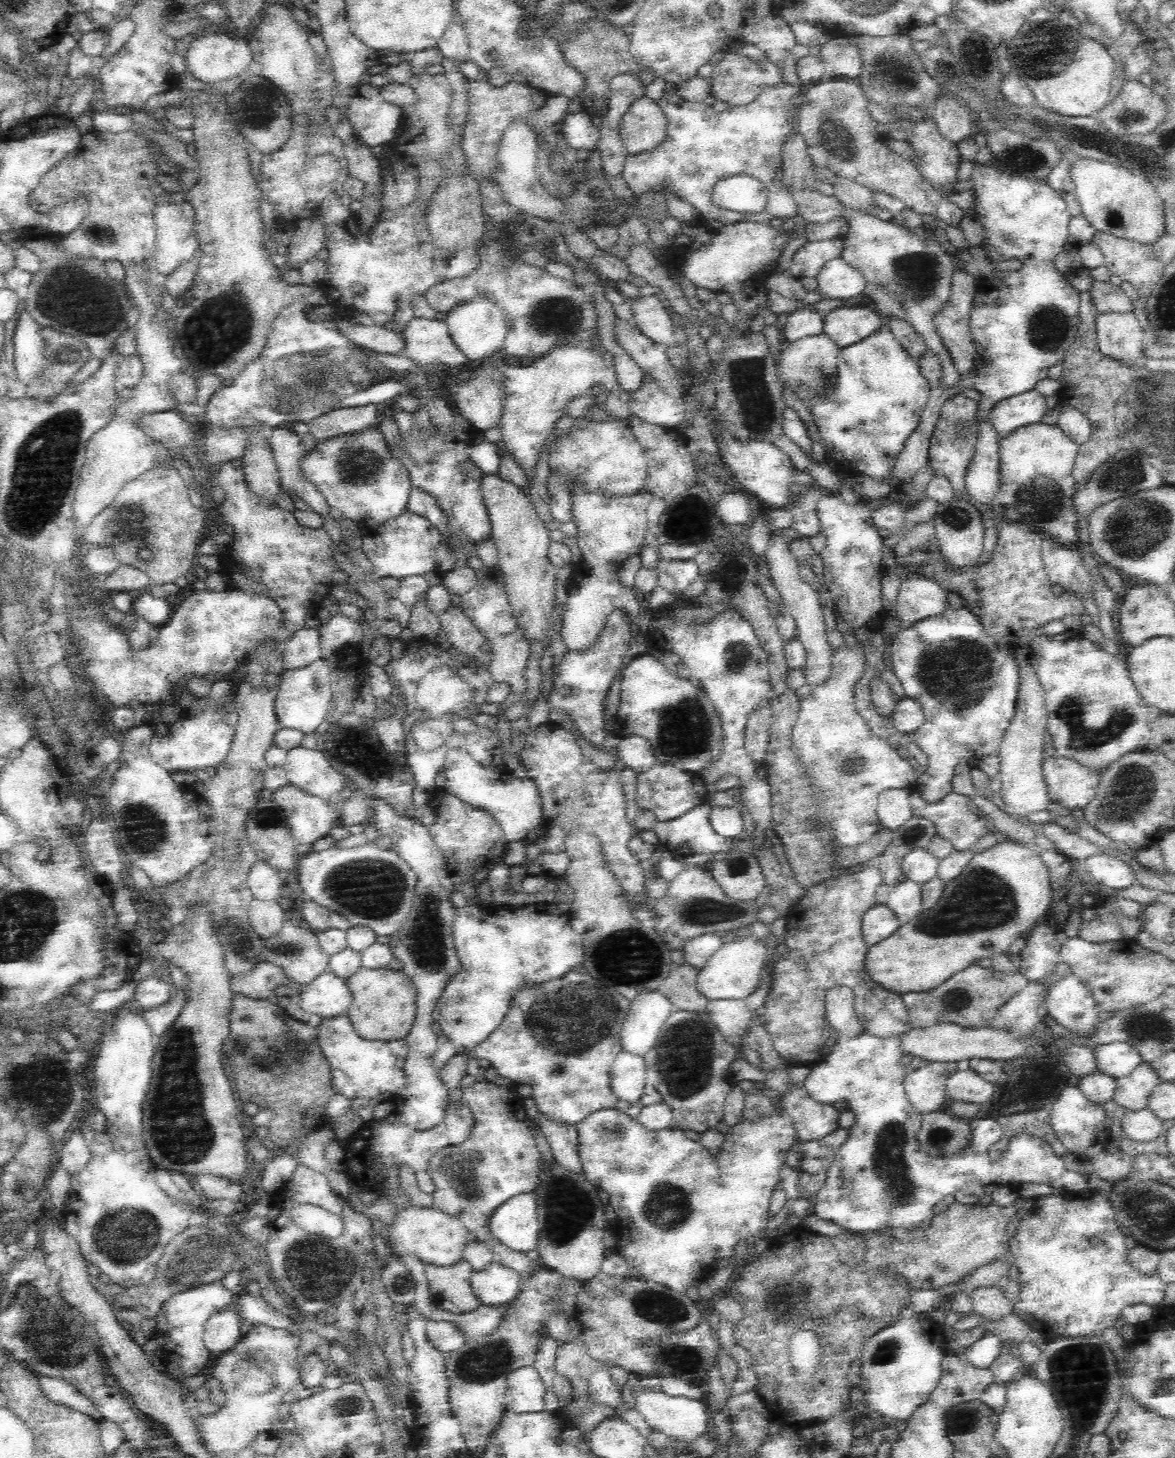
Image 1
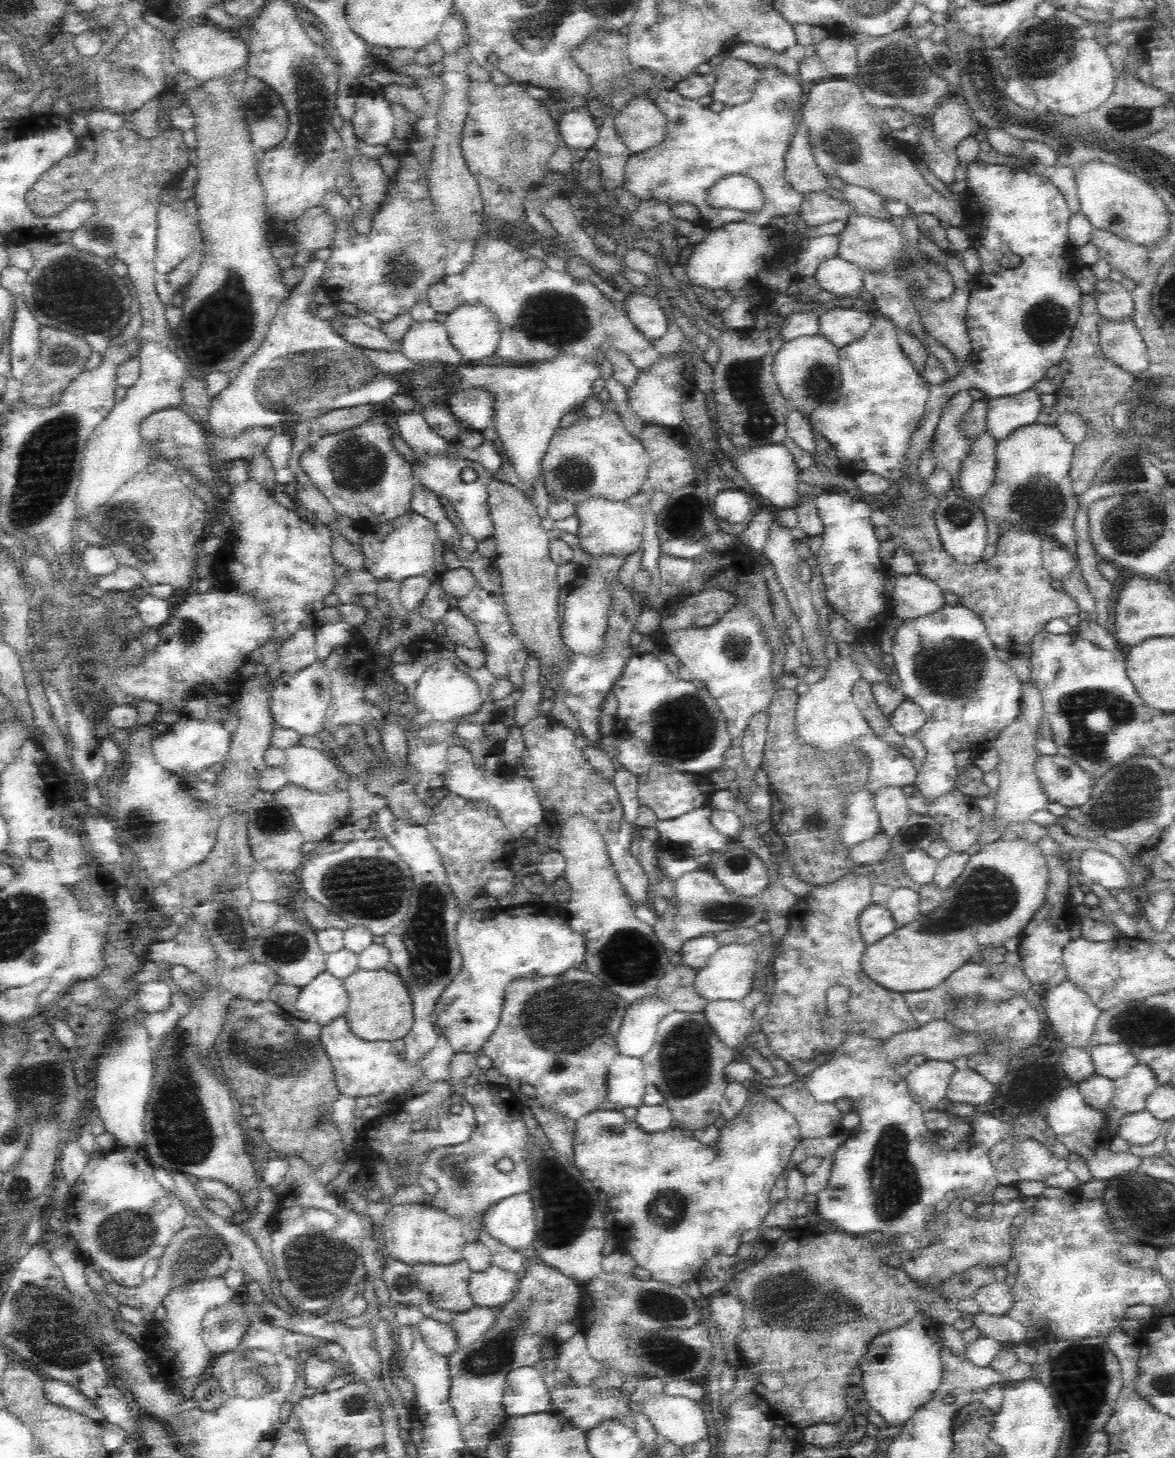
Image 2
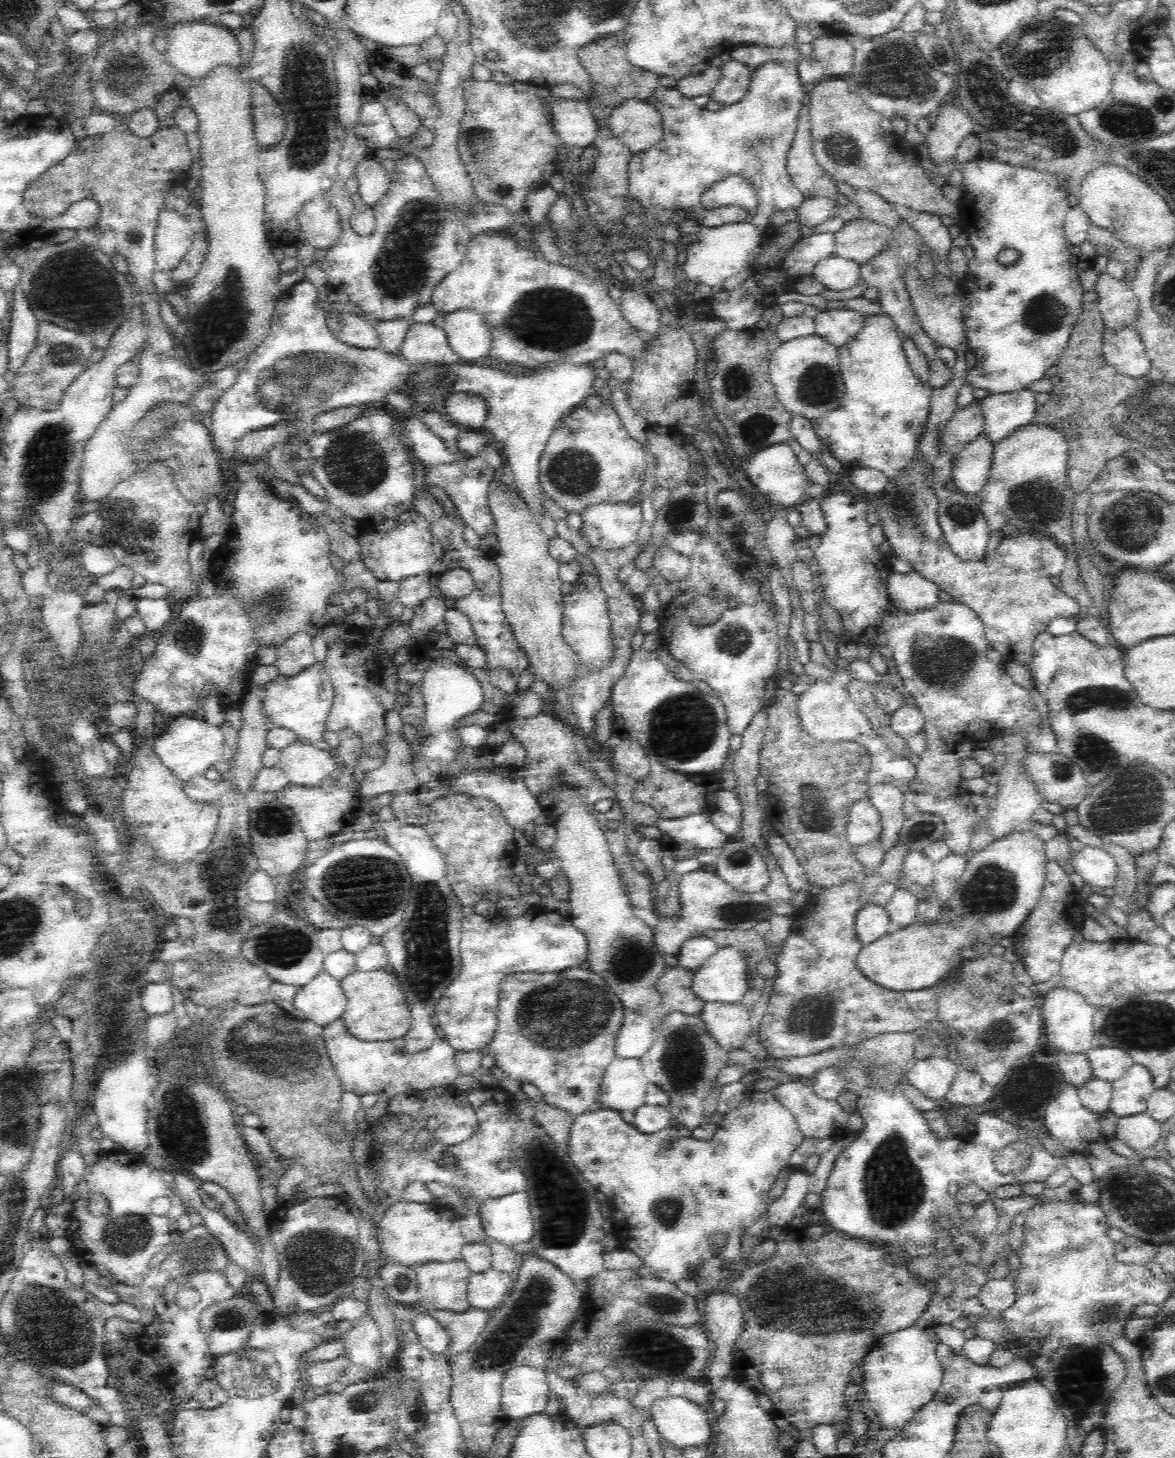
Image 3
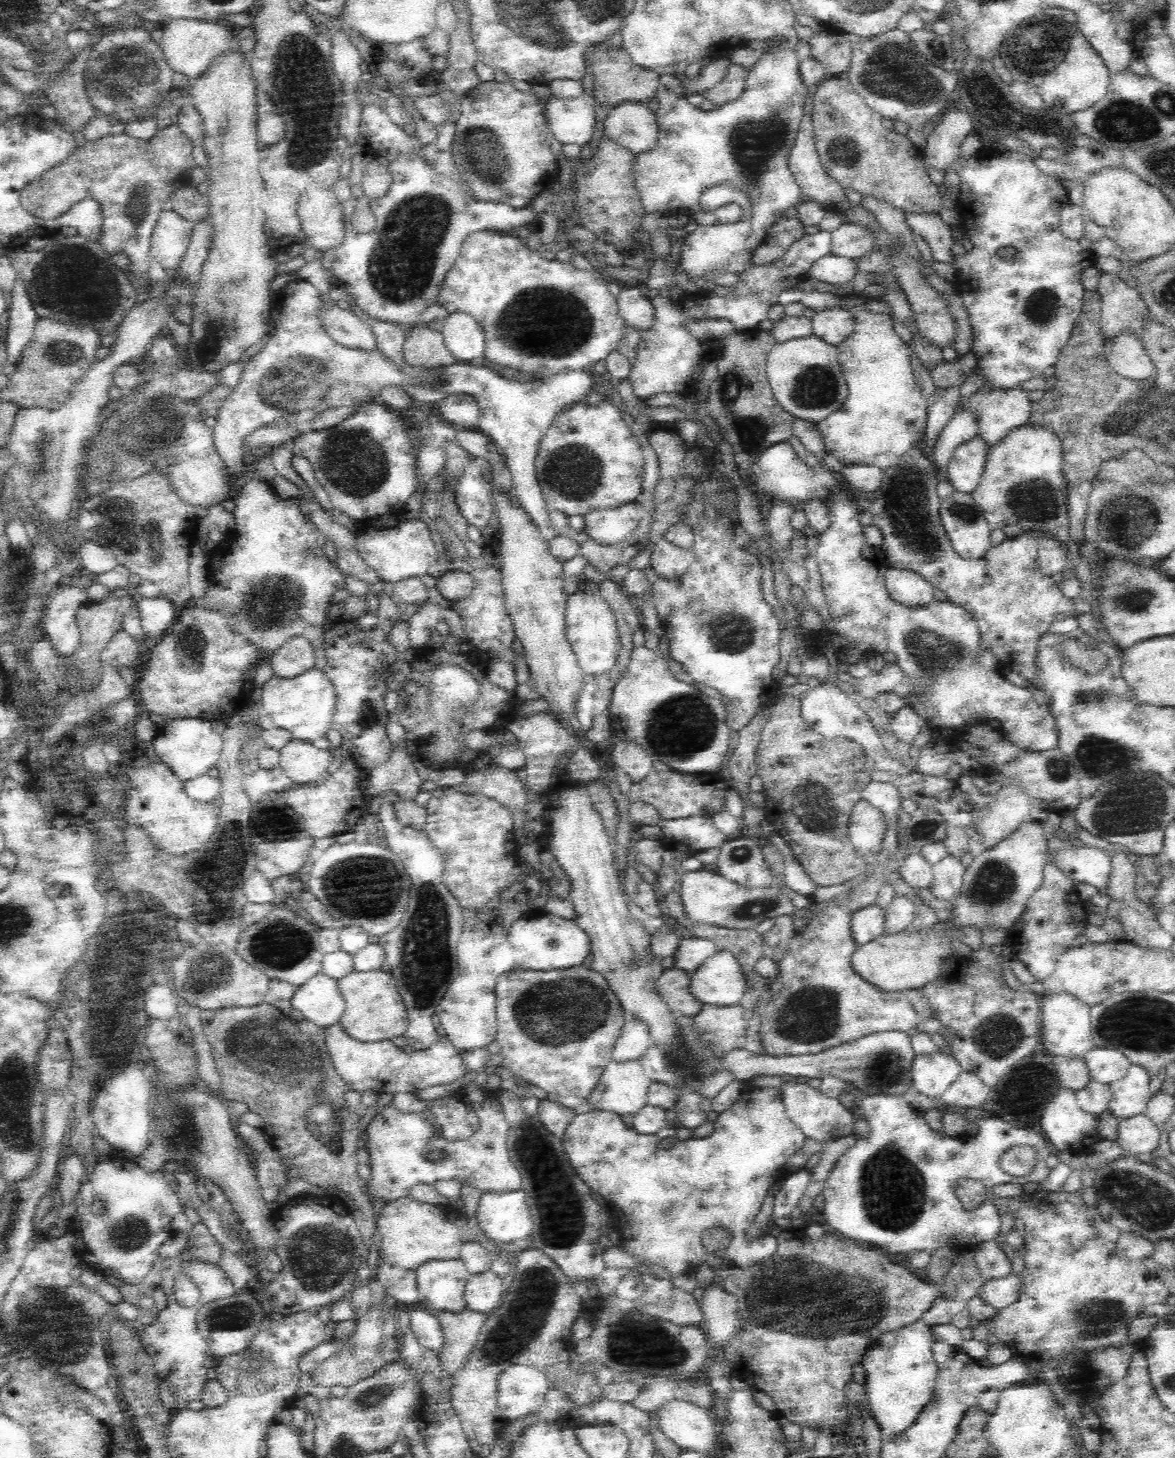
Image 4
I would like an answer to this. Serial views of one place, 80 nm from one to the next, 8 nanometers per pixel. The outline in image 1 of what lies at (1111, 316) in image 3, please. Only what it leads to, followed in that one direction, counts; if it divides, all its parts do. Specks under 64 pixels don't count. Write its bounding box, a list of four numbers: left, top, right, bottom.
[1089,280,1134,313]

